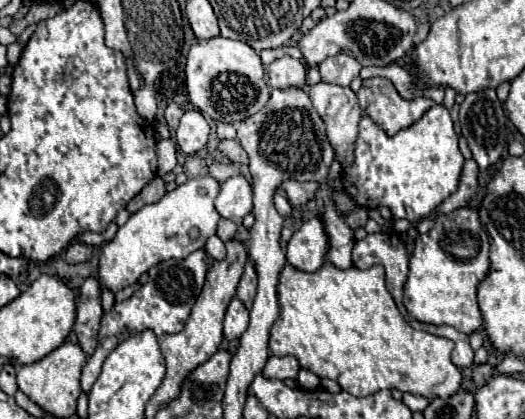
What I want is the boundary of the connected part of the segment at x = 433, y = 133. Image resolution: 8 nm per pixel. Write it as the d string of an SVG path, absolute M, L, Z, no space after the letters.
M433 105L413 125L395 135L387 135L369 115L359 123L353 165L343 169L345 193L365 209L385 205L393 219L421 221L437 209L459 185L463 155L457 145L453 119L445 105Z

